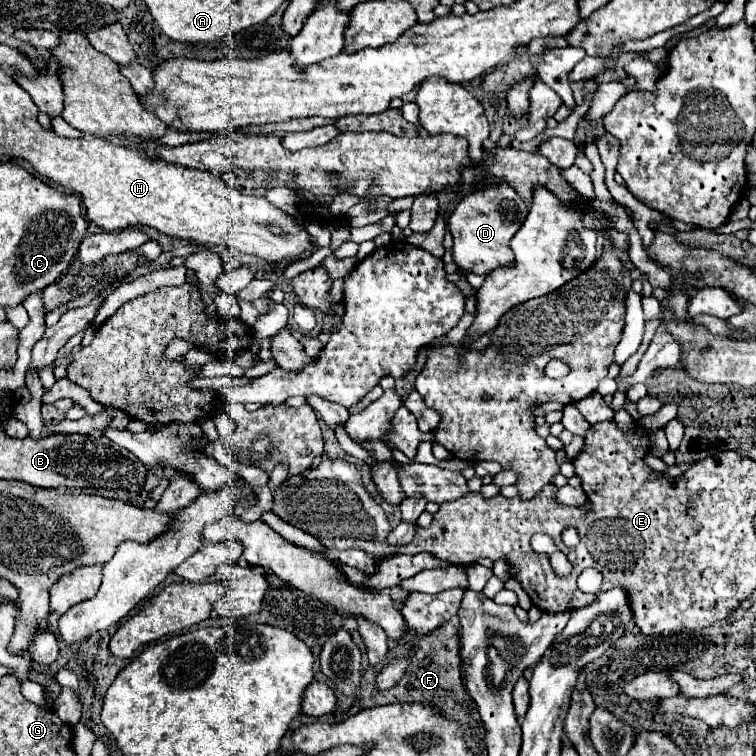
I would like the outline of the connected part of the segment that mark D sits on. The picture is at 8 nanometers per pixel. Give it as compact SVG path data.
M489 186L487 190L477 190L467 194L449 216L449 232L453 236L453 260L461 270L485 276L495 268L511 264L509 240L519 230L529 208L515 194L513 186Z

